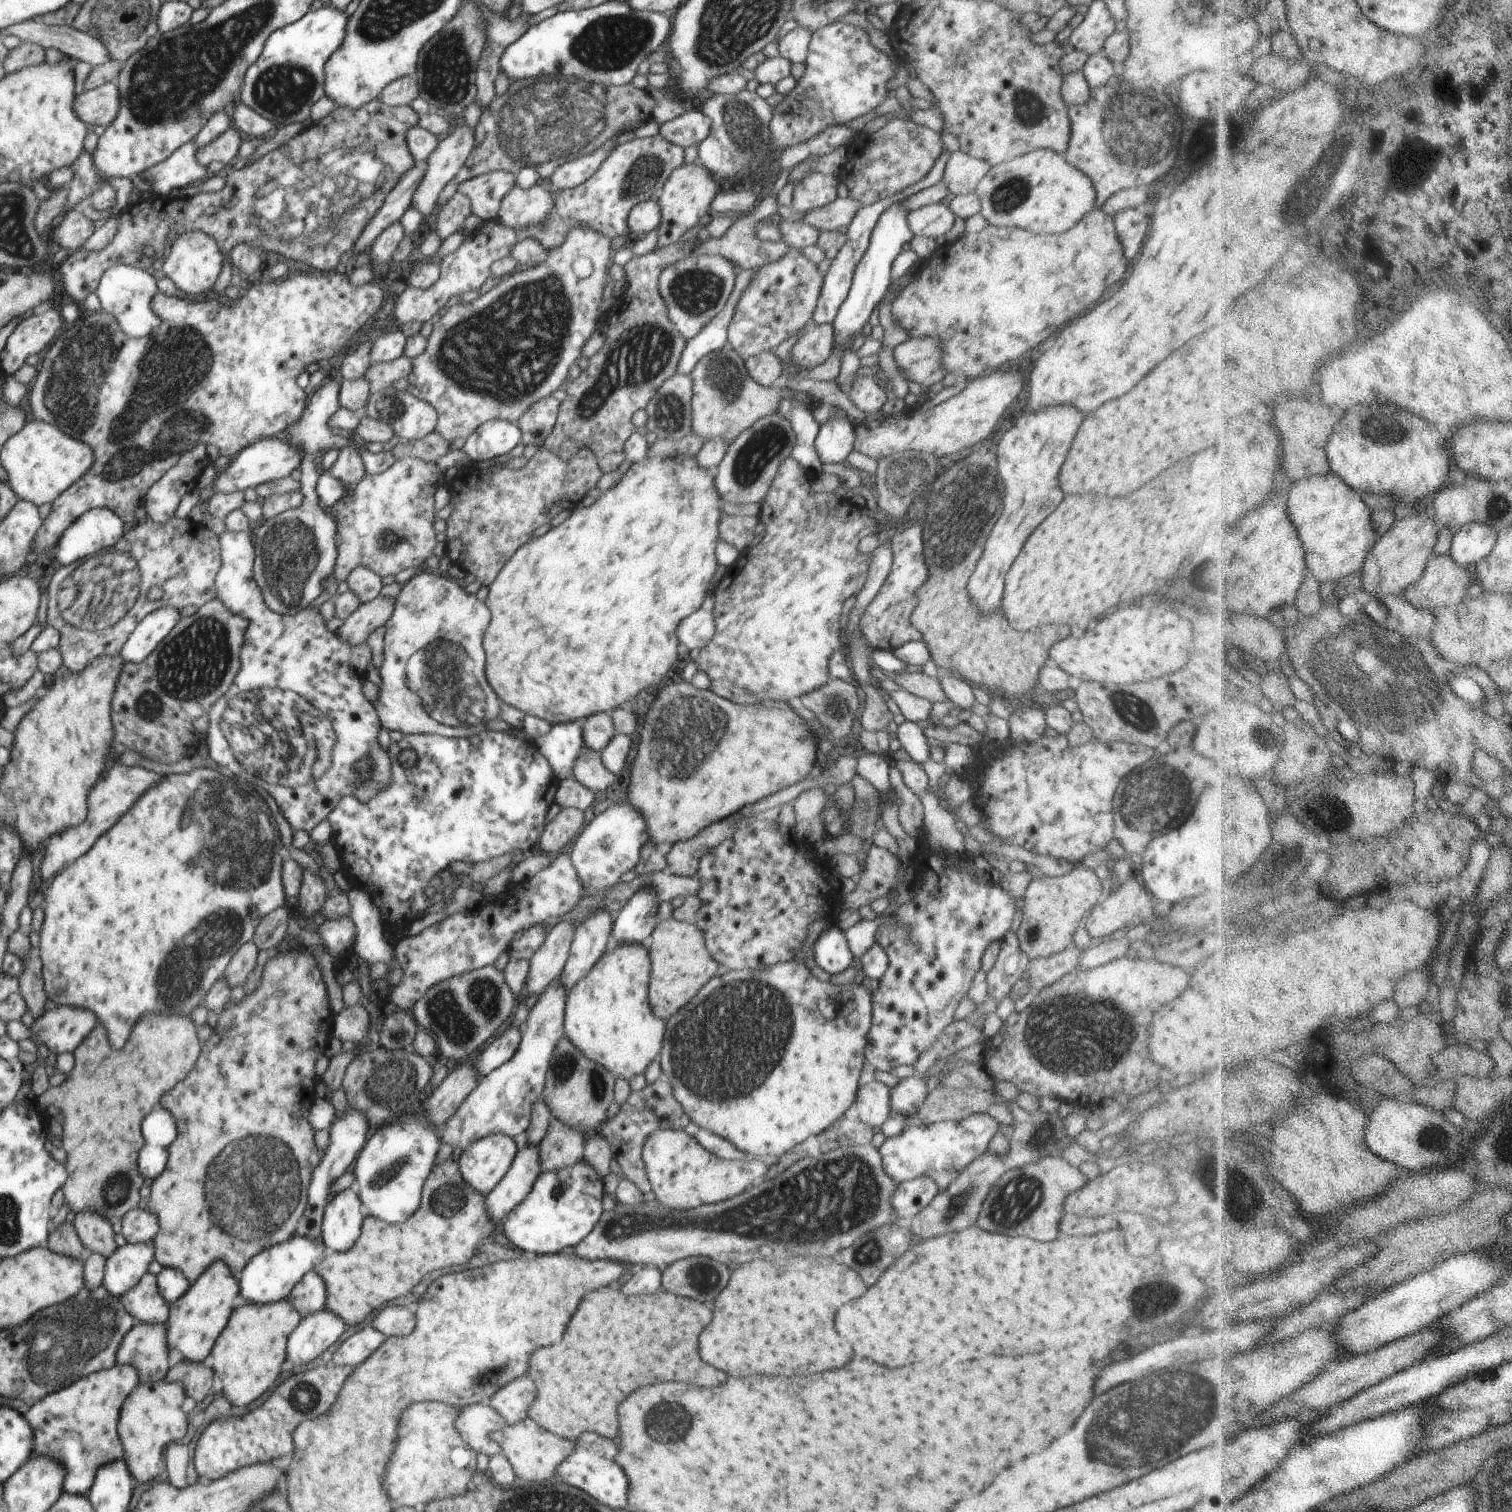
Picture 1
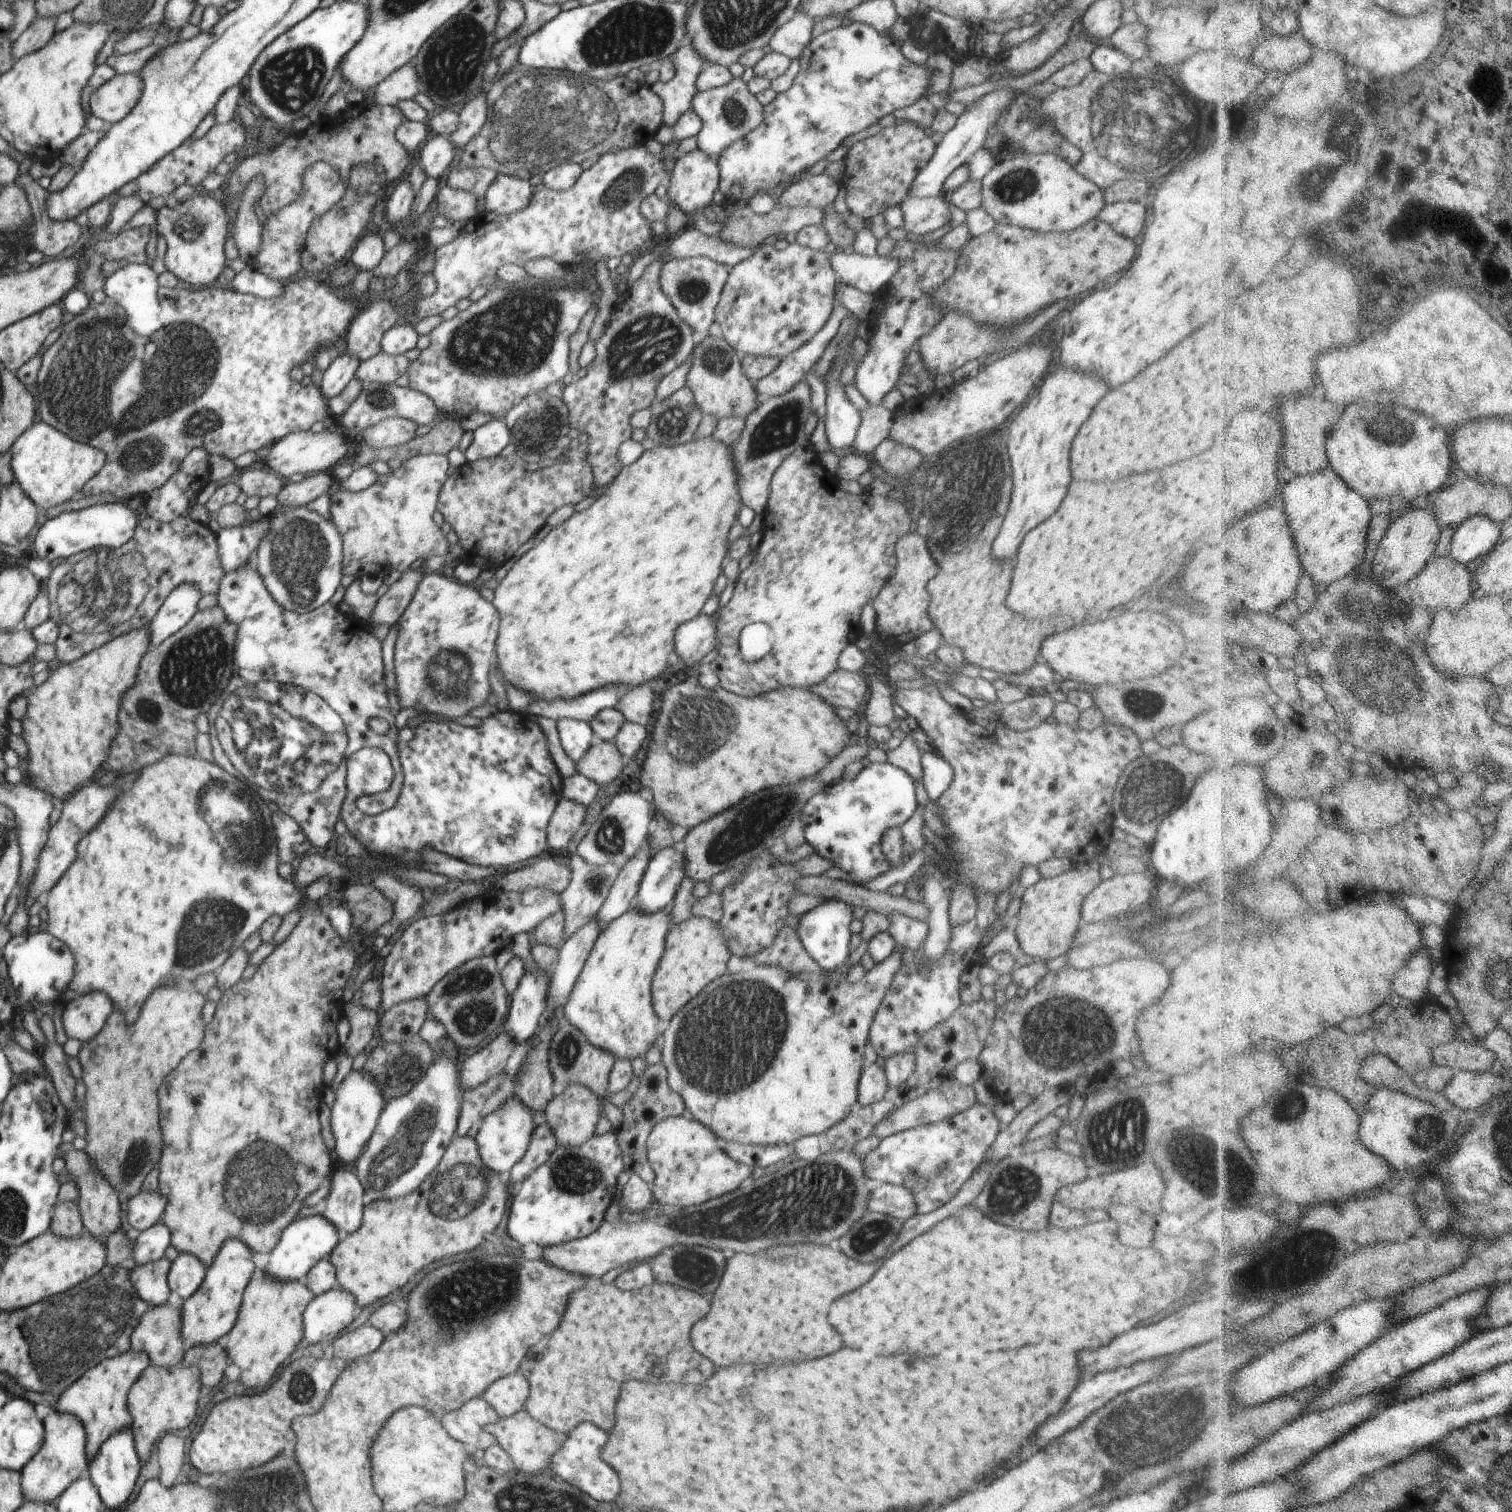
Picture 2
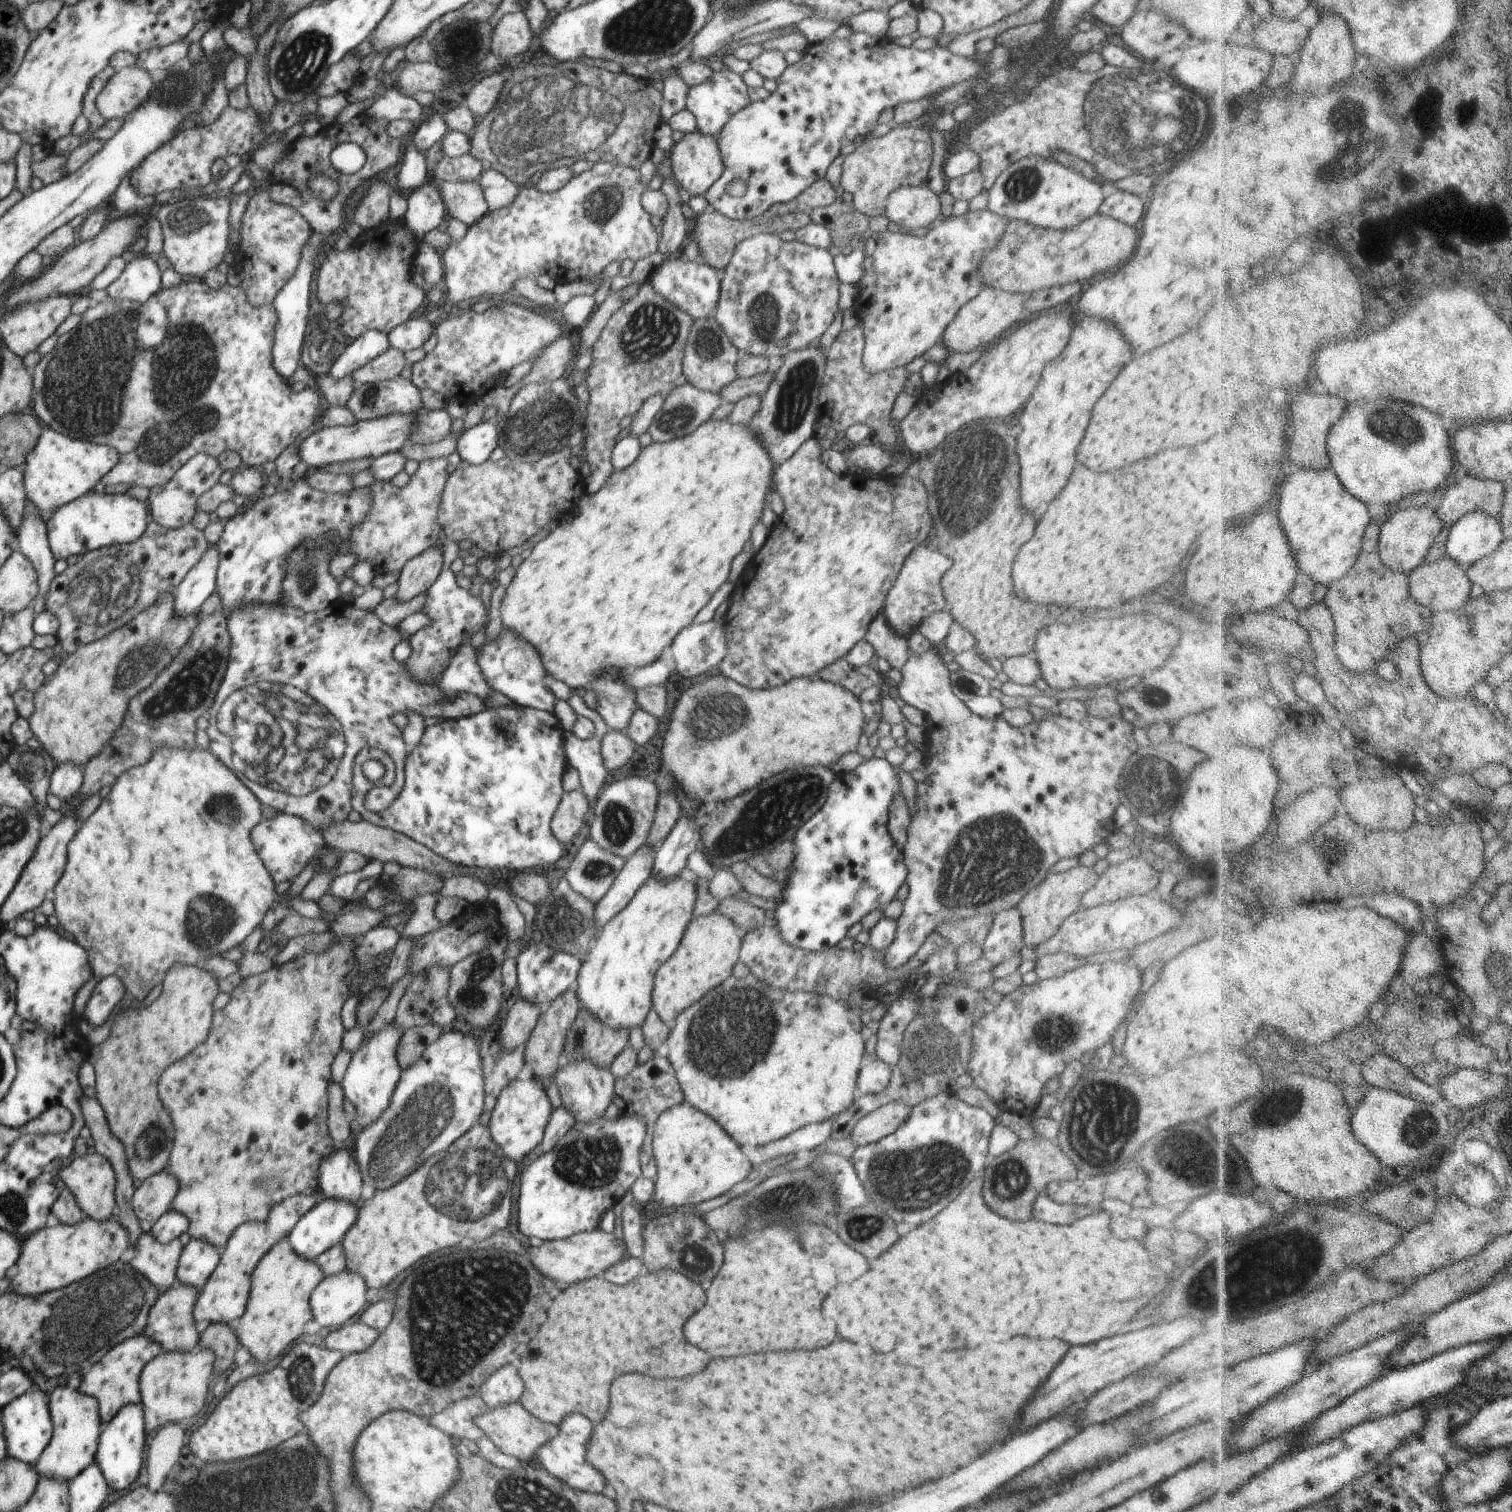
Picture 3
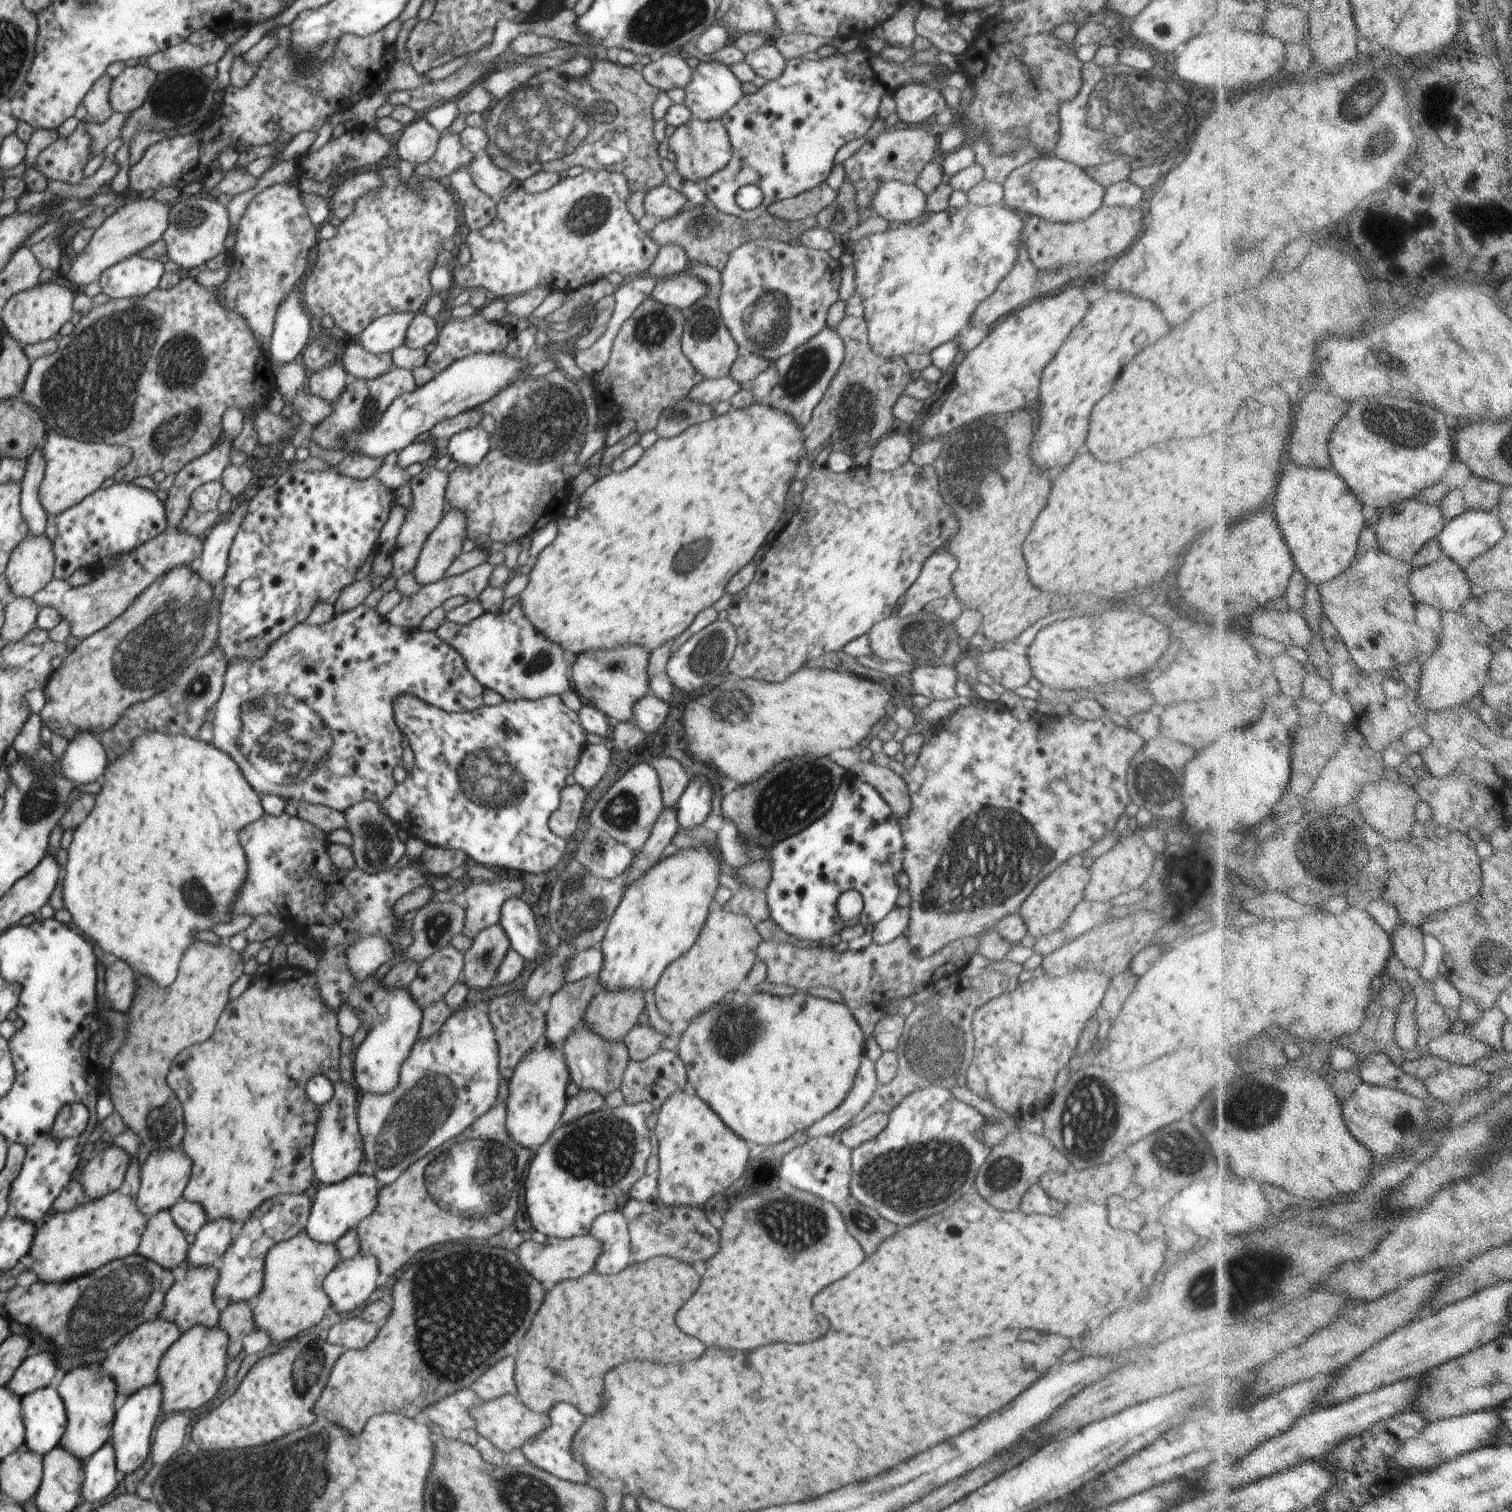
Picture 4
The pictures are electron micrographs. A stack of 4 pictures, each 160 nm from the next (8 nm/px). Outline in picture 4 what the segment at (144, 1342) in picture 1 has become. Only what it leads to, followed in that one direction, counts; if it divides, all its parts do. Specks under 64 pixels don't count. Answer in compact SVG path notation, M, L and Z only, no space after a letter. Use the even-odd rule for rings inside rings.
M198 1265L190 1267L186 1271L186 1276L182 1280L176 1280L167 1290L164 1297L165 1305L159 1316L177 1324L182 1333L196 1325L204 1325L210 1328L218 1326L221 1312L218 1311L214 1303L214 1289L218 1277L218 1266Z

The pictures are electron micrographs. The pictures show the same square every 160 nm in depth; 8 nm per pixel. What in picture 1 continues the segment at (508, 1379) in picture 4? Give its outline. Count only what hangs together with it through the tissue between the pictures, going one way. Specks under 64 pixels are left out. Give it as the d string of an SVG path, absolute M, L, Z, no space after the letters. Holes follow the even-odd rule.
M520 1376L512 1380L508 1386L500 1388L500 1392L496 1392L490 1398L490 1404L508 1424L512 1425L528 1416L526 1412L534 1398L536 1398L534 1382L528 1376Z

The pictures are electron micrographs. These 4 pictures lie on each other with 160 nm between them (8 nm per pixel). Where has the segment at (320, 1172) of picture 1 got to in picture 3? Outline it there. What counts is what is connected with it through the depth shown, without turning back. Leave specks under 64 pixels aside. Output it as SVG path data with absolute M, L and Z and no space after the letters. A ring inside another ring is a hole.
M386 1025L382 1030L370 1034L351 1054L350 1063L341 1082L343 1093L356 1107L356 1117L350 1122L351 1136L371 1125L389 1107L390 1099L401 1077L401 1066L397 1059L397 1046L404 1030L396 1025Z

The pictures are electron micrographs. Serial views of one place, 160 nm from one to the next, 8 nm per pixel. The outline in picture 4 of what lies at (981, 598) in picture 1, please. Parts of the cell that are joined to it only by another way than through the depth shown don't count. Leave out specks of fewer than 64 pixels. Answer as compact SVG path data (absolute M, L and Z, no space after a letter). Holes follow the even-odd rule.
M1108 290L1106 296L1092 304L1090 312L1072 330L1072 336L1068 336L1056 358L1044 370L1040 394L1042 424L1032 444L1032 458L1038 466L1056 468L1072 462L1082 446L1080 442L1086 442L1090 412L1096 402L1112 390L1122 368L1168 330L1168 320L1150 300Z

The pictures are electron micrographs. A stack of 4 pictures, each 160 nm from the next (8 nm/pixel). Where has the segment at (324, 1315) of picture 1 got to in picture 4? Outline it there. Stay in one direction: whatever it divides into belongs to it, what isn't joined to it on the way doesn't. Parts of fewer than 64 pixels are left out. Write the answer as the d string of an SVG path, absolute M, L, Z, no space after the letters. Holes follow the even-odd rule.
M359 1253L356 1256L342 1259L333 1268L324 1279L323 1289L331 1300L331 1306L334 1304L338 1311L349 1313L350 1311L362 1306L368 1297L376 1288L376 1280L381 1273L379 1269L379 1260L374 1255L363 1255Z

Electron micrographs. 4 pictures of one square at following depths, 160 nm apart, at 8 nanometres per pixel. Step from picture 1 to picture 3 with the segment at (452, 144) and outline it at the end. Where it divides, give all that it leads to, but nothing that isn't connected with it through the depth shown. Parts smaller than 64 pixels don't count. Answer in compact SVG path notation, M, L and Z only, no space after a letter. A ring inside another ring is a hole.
M507 70L495 71L482 75L477 84L472 87L467 94L466 104L478 120L492 110L508 78Z

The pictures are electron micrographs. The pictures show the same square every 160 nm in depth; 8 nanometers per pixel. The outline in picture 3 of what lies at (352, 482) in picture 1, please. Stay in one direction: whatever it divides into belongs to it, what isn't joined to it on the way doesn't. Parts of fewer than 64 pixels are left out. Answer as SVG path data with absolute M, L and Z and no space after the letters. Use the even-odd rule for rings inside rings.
M401 375L387 381L370 381L357 385L345 406L352 411L356 421L425 410L419 388Z

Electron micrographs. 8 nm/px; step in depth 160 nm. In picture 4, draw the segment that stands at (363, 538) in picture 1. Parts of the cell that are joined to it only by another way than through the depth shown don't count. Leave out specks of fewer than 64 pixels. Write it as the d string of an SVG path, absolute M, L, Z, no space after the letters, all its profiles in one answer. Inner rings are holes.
M433 460L424 464L422 471L411 478L410 485L414 505L413 508L407 509L406 520L397 536L396 548L392 550L392 577L399 579L403 574L415 569L426 539L431 535L436 526L438 526L438 523L446 513L445 494L448 481L449 474L444 470L436 469Z

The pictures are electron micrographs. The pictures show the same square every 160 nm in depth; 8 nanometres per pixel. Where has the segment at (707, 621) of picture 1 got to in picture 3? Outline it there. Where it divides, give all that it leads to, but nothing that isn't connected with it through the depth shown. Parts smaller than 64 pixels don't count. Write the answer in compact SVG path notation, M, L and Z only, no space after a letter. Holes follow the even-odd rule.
M721 622L692 623L674 637L670 648L680 676L702 679L726 656L725 630Z

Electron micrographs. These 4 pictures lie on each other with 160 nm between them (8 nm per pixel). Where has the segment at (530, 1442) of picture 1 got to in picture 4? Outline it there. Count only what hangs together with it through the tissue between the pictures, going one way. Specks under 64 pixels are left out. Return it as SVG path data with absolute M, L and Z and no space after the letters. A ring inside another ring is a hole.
M505 1394L494 1400L482 1401L477 1407L471 1408L470 1414L476 1420L478 1436L487 1438L498 1450L505 1453L514 1448L521 1448L550 1424L547 1413L539 1413L528 1408L516 1394Z

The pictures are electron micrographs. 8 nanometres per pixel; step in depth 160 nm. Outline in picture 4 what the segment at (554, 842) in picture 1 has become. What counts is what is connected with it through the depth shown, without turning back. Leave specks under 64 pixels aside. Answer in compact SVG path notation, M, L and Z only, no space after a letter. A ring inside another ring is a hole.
M566 785L560 793L559 807L549 818L551 831L561 839L568 840L576 832L578 818L585 806L587 791L580 785Z

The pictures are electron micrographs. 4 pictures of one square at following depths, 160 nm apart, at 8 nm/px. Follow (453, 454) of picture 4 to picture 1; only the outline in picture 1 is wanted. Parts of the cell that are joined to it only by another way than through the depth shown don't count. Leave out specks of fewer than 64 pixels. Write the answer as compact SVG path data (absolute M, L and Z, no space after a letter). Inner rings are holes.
M491 421L482 424L467 438L463 451L471 460L482 462L490 459L503 459L518 442L521 430L516 423Z

